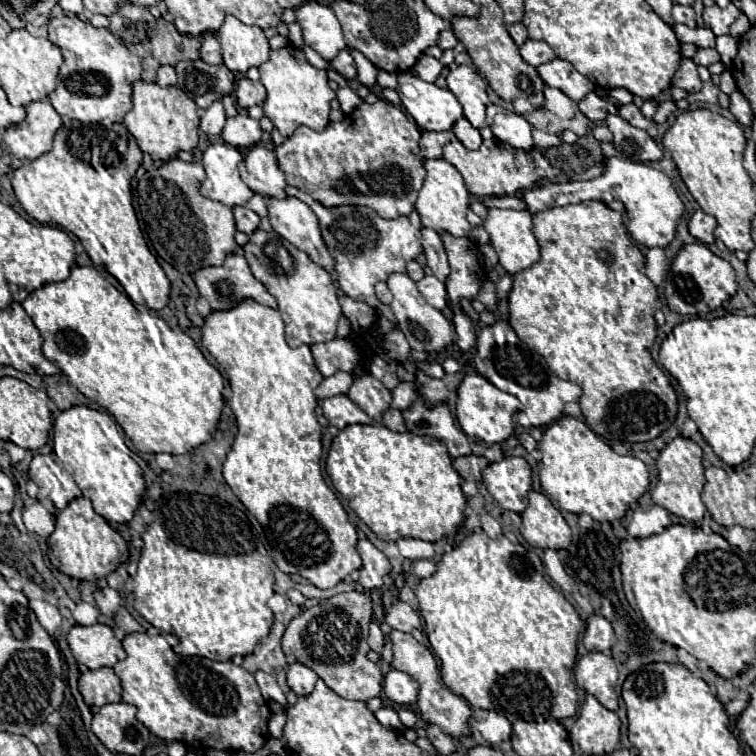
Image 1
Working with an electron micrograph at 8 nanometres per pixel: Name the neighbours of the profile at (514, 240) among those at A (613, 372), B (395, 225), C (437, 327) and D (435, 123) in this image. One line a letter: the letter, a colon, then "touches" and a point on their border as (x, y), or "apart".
A: touches (538, 246)
B: apart
C: apart
D: apart

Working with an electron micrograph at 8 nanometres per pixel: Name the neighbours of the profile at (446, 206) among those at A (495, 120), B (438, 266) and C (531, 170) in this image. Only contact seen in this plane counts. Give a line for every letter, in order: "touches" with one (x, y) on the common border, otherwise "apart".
A: apart
B: touches (432, 228)
C: touches (458, 172)

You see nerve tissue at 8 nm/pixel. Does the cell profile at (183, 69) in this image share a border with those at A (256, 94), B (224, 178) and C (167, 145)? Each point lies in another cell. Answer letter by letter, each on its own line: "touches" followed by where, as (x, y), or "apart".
A: touches (234, 85)
B: apart
C: touches (188, 97)

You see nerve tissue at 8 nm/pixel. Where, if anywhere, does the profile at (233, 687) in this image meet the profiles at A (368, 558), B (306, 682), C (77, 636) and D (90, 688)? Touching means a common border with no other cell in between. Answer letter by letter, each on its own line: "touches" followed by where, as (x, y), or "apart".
A: apart
B: apart
C: touches (124, 650)
D: touches (120, 683)

